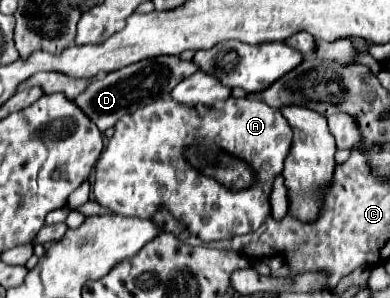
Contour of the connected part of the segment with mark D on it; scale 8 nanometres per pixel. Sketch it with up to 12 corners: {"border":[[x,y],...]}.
{"border":[[139,60],[91,80],[75,104],[99,126],[167,98],[199,68]]}

